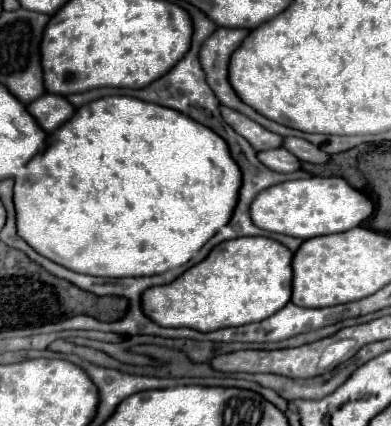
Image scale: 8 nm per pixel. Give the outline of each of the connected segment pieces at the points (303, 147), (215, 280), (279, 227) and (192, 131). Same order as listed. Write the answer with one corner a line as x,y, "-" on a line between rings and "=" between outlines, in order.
288,136
288,138
284,138
282,146
284,146
286,150
290,150
298,160
312,162
312,164
324,164
324,162
328,162
328,154
322,152
318,146
310,144
308,140
304,140
304,138
=
242,236
234,240
220,242
210,250
210,254
180,274
174,282
164,286
152,286
142,294
142,312
158,326
170,328
194,328
198,332
214,332
228,326
244,326
250,322
260,322
290,302
292,294
292,252
276,240
262,236
=
302,178
280,182
278,186
270,186
262,190
250,204
252,222
270,232
288,234
296,238
314,238
324,234
346,232
350,228
360,226
374,212
374,204
354,190
344,178
=
104,96
92,100
88,106
84,104
74,112
70,122
62,124
54,134
48,134
46,148
38,152
28,164
22,176
14,182
14,208
16,208
16,226
18,236
38,250
38,254
66,266
68,270
90,274
90,276
104,276
104,278
124,278
124,276
154,276
162,274
170,268
186,264
222,226
228,224
230,214
234,210
234,200
238,196
240,184
240,170
234,166
230,158
228,146
218,134
210,128
186,118
186,114
178,114
176,110
162,108
158,104
146,104
132,96

